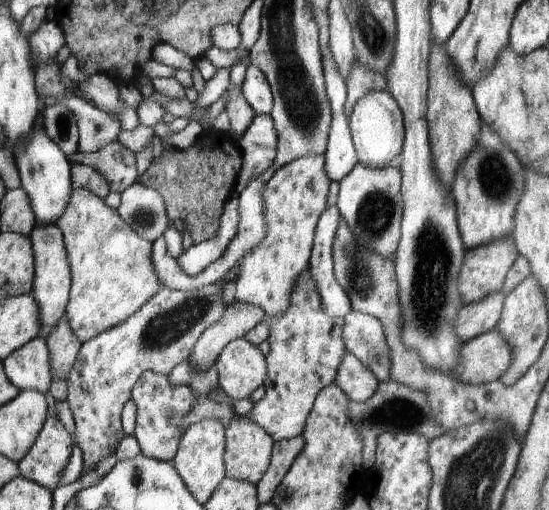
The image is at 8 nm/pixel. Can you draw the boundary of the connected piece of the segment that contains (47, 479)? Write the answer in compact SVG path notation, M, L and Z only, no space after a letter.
M49 390L44 394L44 398L46 398L46 405L48 406L45 424L42 426L42 431L40 431L40 435L36 438L30 451L17 464L21 475L26 479L39 483L50 491L54 491L58 487L60 479L62 479L62 473L64 473L68 461L70 461L74 441L72 441L73 436L70 435L69 431L66 431L64 424L57 416L56 401Z

